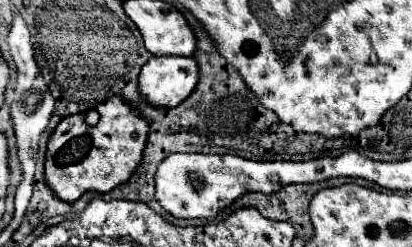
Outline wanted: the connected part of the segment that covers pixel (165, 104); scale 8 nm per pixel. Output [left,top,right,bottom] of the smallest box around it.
[137,56,199,108]

